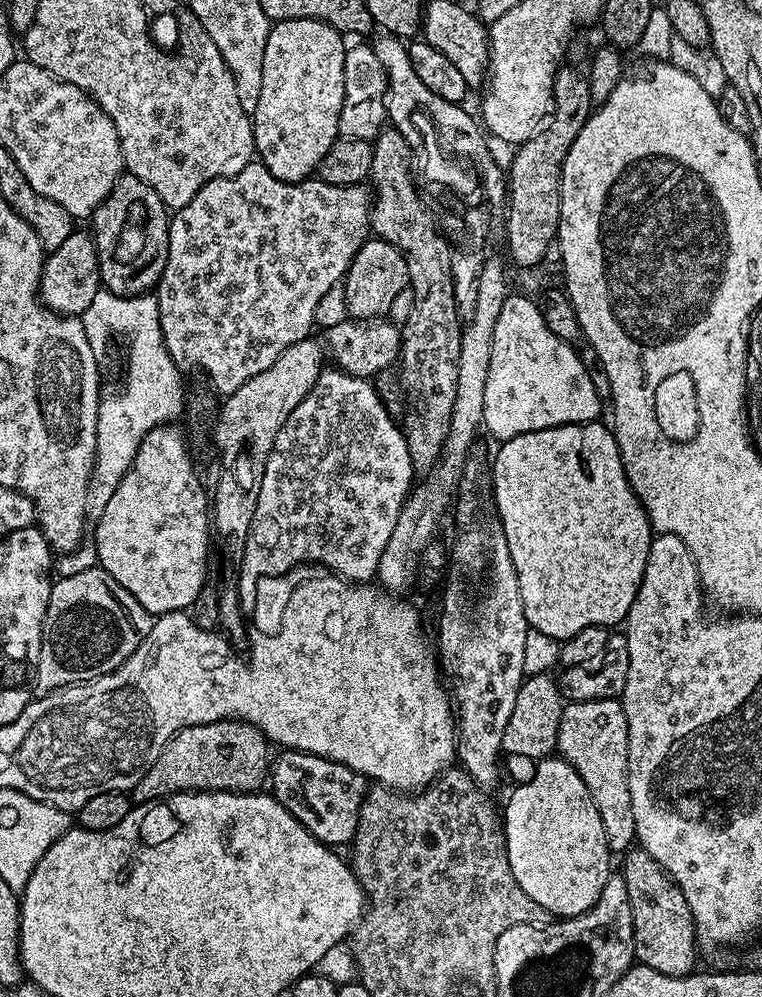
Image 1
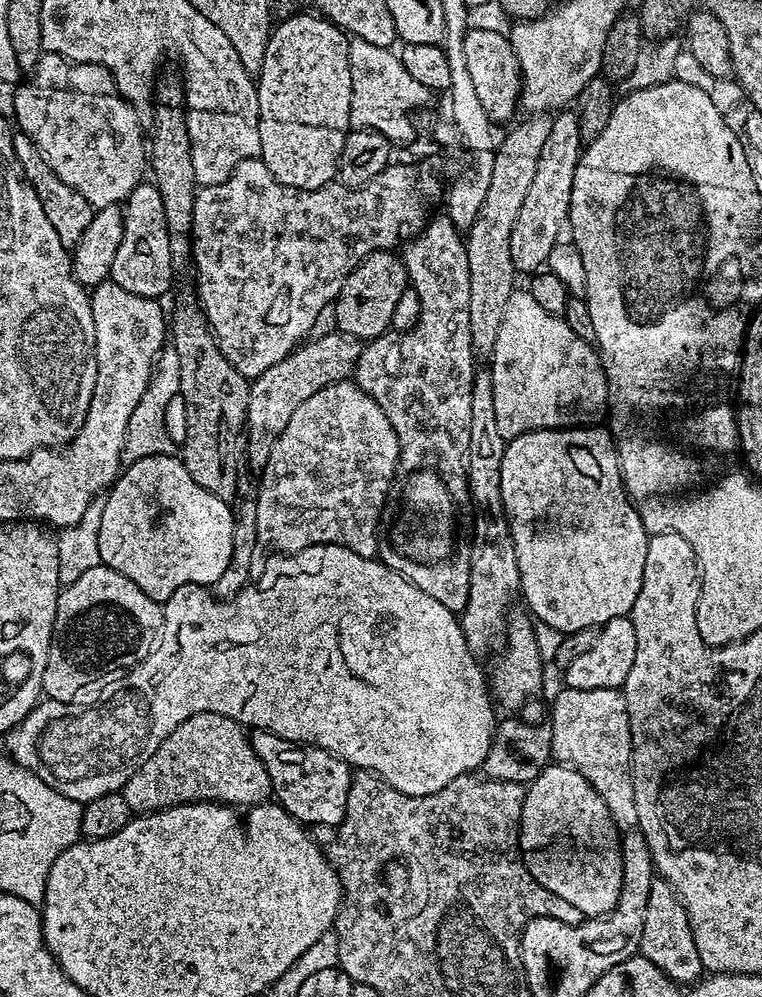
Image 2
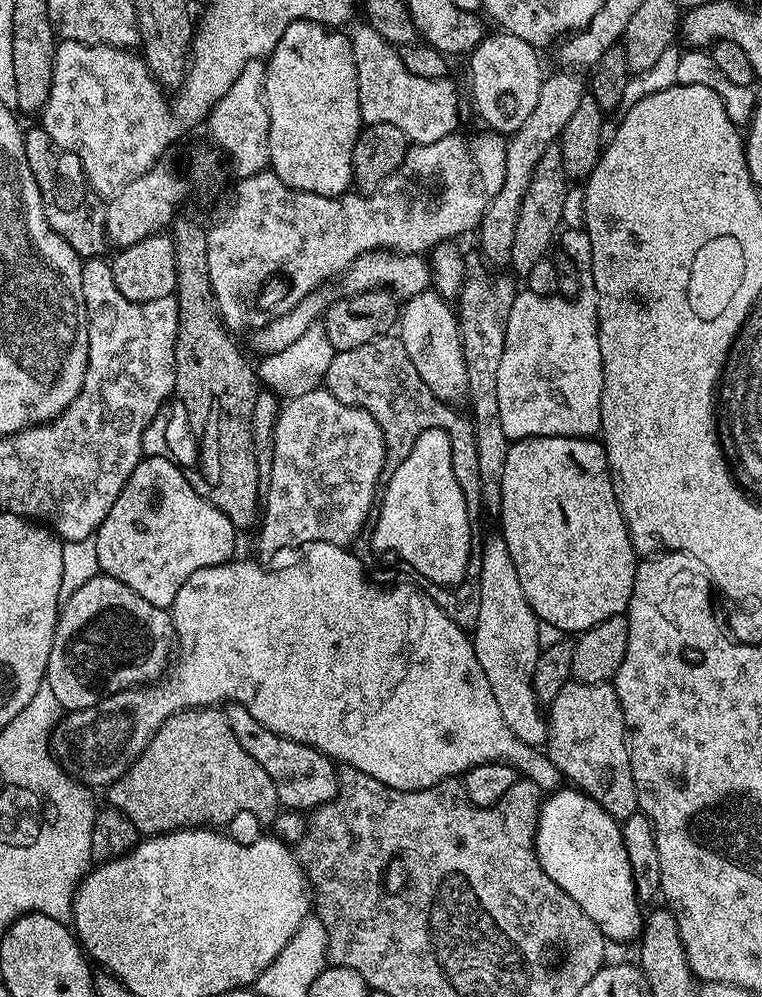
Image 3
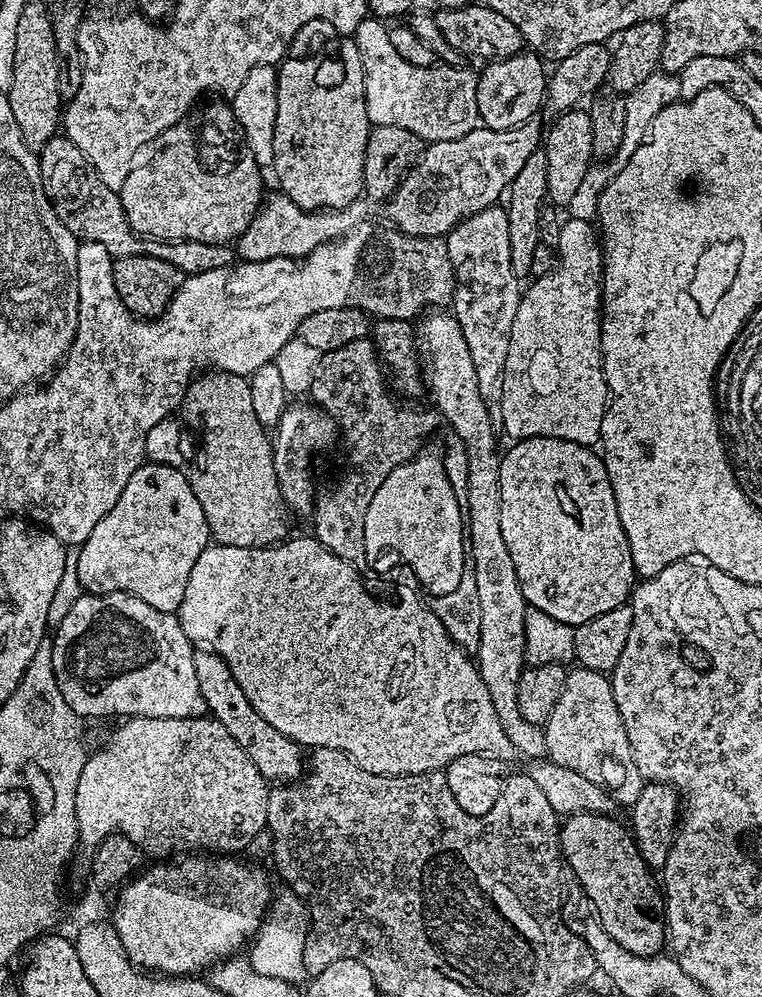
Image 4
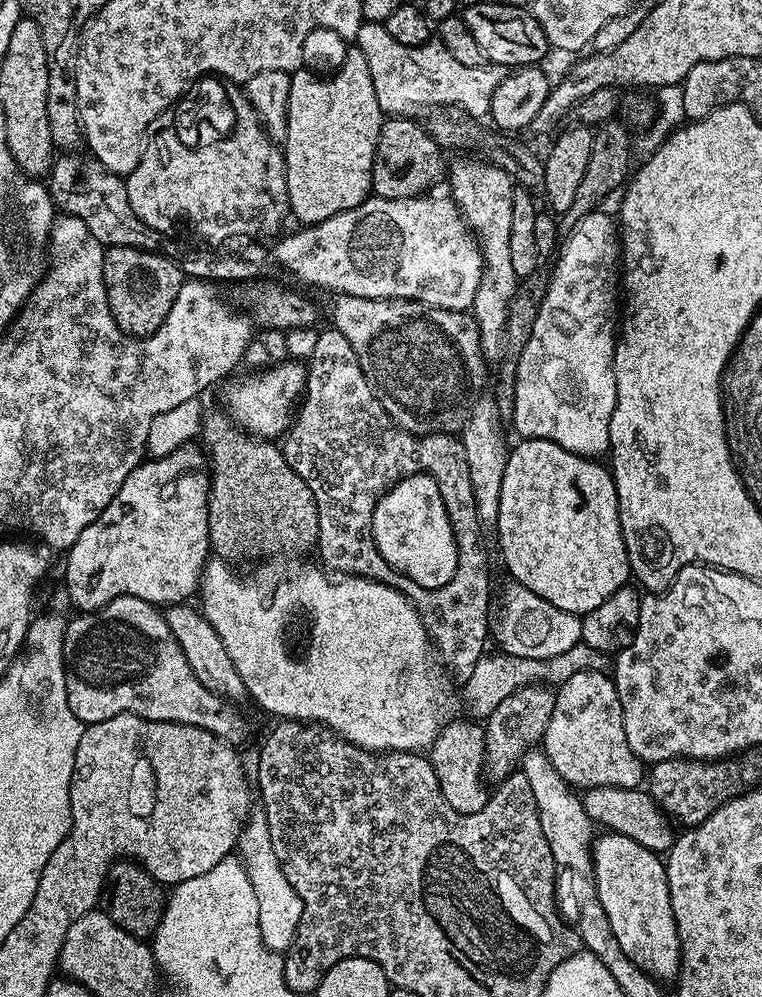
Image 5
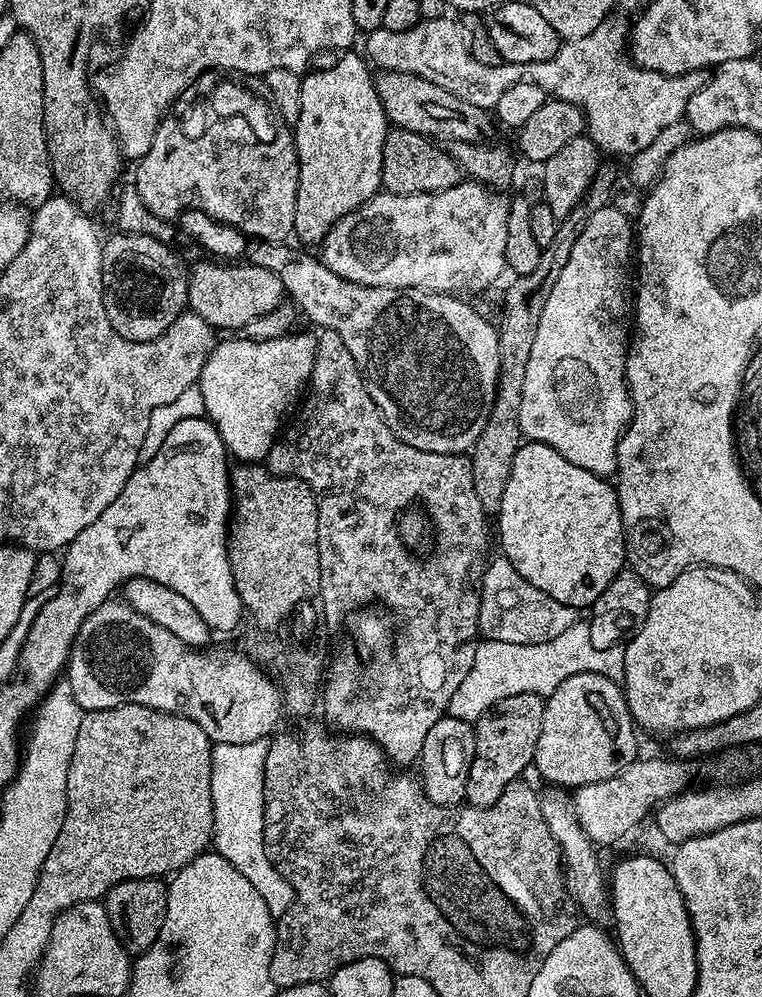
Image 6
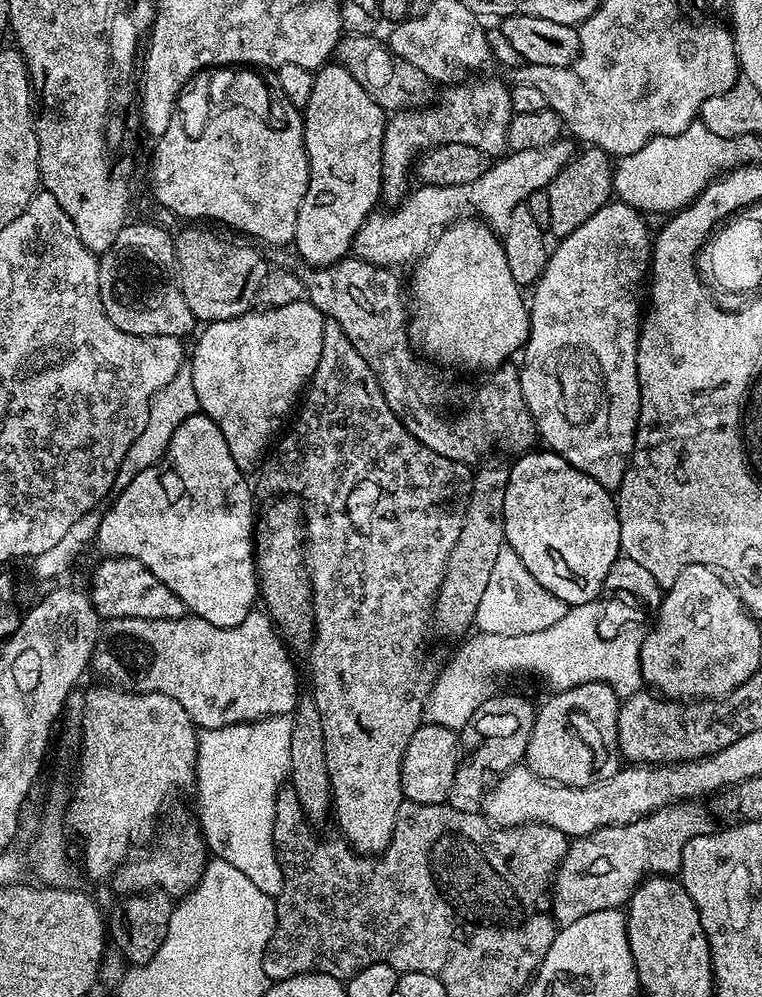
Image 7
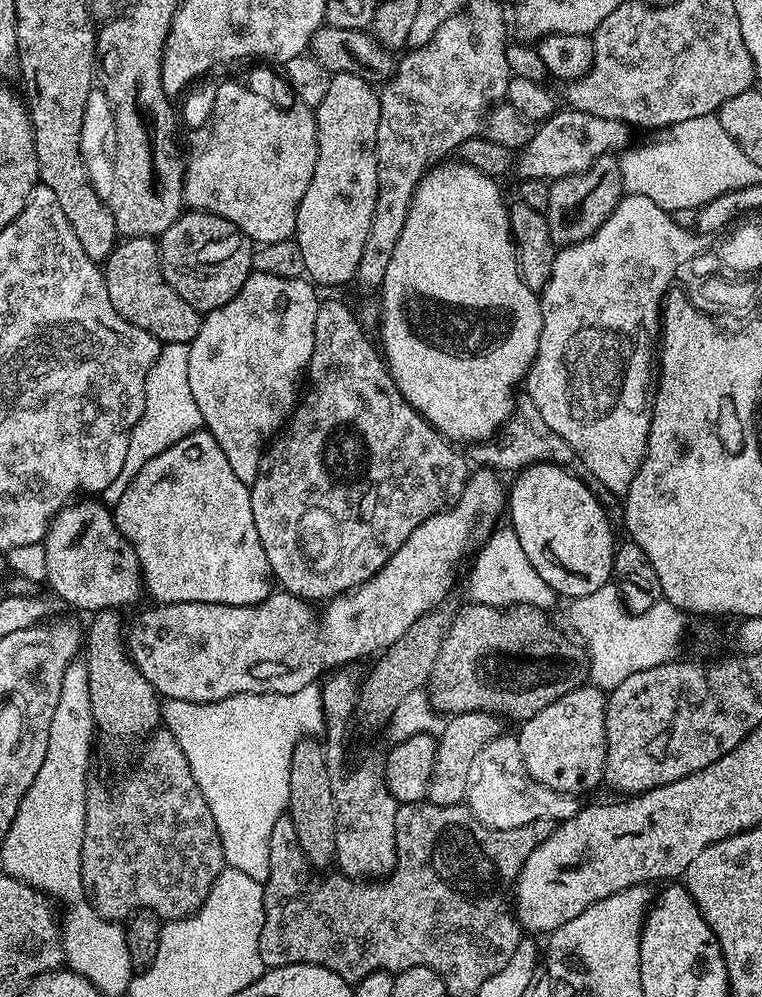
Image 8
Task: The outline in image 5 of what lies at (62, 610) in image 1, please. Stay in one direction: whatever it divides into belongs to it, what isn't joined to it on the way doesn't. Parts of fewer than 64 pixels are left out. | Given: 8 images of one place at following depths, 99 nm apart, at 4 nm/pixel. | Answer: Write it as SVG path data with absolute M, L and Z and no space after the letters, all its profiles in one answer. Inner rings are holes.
M119 596L95 612L76 614L64 629L64 677L70 710L87 726L118 714L134 714L147 720L189 724L213 732L218 738L237 742L244 736L244 720L235 703L216 696L190 670L182 646L174 638L165 613L157 605L133 596Z

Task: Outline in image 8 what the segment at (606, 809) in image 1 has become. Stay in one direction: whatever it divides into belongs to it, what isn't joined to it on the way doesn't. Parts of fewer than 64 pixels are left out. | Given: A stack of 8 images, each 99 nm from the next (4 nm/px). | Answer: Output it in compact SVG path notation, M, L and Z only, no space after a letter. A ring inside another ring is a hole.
M581 686L568 692L562 698L550 702L546 710L538 710L534 718L523 721L519 725L518 739L520 753L526 770L535 778L536 783L550 786L555 792L592 792L601 787L604 779L604 763L606 762L606 706L605 693L595 686Z

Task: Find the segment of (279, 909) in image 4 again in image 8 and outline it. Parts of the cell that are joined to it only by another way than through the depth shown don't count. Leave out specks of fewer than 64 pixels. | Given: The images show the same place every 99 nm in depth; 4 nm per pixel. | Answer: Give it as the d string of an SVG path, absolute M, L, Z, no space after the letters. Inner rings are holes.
M314 682L310 686L302 686L302 690L294 694L238 694L216 704L191 704L185 700L165 699L160 706L160 718L163 727L174 734L178 746L182 746L182 754L186 754L186 762L190 762L190 774L194 774L194 782L198 782L198 790L202 790L202 798L206 798L206 806L210 806L210 814L214 814L214 826L218 826L218 834L224 851L224 862L227 867L242 870L242 874L254 878L264 885L270 874L270 834L274 830L274 822L288 811L290 798L290 754L294 754L294 746L305 738L316 738L324 731L324 707L322 706L321 685Z

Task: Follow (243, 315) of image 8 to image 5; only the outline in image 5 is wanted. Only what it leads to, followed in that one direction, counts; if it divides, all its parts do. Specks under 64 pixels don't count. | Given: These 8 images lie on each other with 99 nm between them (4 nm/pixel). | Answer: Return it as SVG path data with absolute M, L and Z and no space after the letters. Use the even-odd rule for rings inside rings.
M283 362L253 371L250 375L253 376L244 376L241 380L229 379L223 385L223 407L245 432L259 436L261 440L275 441L276 436L283 437L292 426L294 409L306 387L305 365L300 362Z

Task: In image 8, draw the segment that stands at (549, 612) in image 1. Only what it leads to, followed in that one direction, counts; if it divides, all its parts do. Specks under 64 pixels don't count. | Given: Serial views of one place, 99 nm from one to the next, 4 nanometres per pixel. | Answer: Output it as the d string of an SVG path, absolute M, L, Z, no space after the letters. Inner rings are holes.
M531 464L513 480L516 481L510 484L510 491L506 496L506 516L512 519L509 520L510 526L514 530L514 534L518 534L518 542L522 542L522 550L526 550L526 558L530 558L530 566L534 566L534 570L538 570L538 578L542 578L542 582L546 582L546 586L550 586L561 597L566 596L565 598L593 594L594 590L597 590L603 584L609 583L613 579L612 560L616 557L618 540L617 537L612 537L613 521L608 519L608 513L604 511L604 507L600 505L598 498L594 498L594 494L589 490L587 483L583 479L579 480L572 473L572 470L558 464Z

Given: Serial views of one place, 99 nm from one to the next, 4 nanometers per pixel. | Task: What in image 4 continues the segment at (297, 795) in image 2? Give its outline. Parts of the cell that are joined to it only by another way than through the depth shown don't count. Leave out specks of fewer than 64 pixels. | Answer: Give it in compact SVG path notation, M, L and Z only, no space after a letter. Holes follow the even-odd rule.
M200 650L195 653L195 658L198 690L202 690L202 698L208 707L208 716L222 722L222 726L226 726L234 742L238 742L238 746L246 750L250 762L258 766L265 780L269 782L299 781L306 771L306 756L303 756L305 753L301 745L286 738L282 730L274 730L274 726L270 726L270 722L266 722L266 718L262 718L262 714L258 714L254 706L250 706L250 698L242 694L242 686L238 686L234 674L230 674L230 666L226 666L222 657L211 650Z

